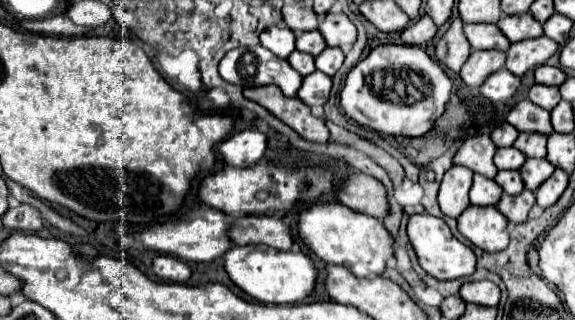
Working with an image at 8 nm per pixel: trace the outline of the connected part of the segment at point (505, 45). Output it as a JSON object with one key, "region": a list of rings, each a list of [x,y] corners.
{"region":[[[465,24],[463,30],[465,30],[465,36],[473,50],[497,48],[497,50],[507,52],[511,46],[509,40],[505,40],[505,36],[501,36],[497,24]]]}

